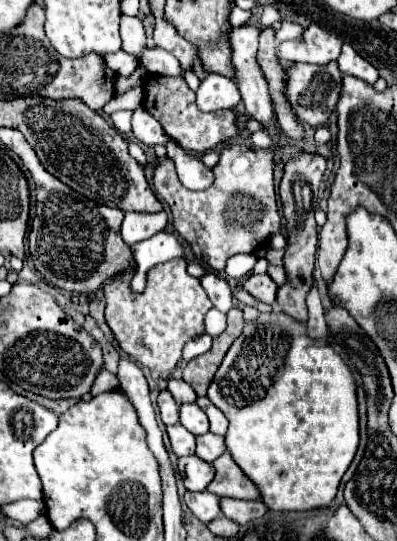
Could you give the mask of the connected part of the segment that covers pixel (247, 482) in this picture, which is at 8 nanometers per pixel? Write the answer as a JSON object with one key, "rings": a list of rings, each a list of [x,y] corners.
{"rings":[[[225,451],[221,457],[213,461],[215,467],[215,479],[207,487],[207,491],[219,495],[219,497],[233,497],[233,499],[261,499],[259,489],[255,483],[239,469],[239,465],[233,461],[233,457]]]}

